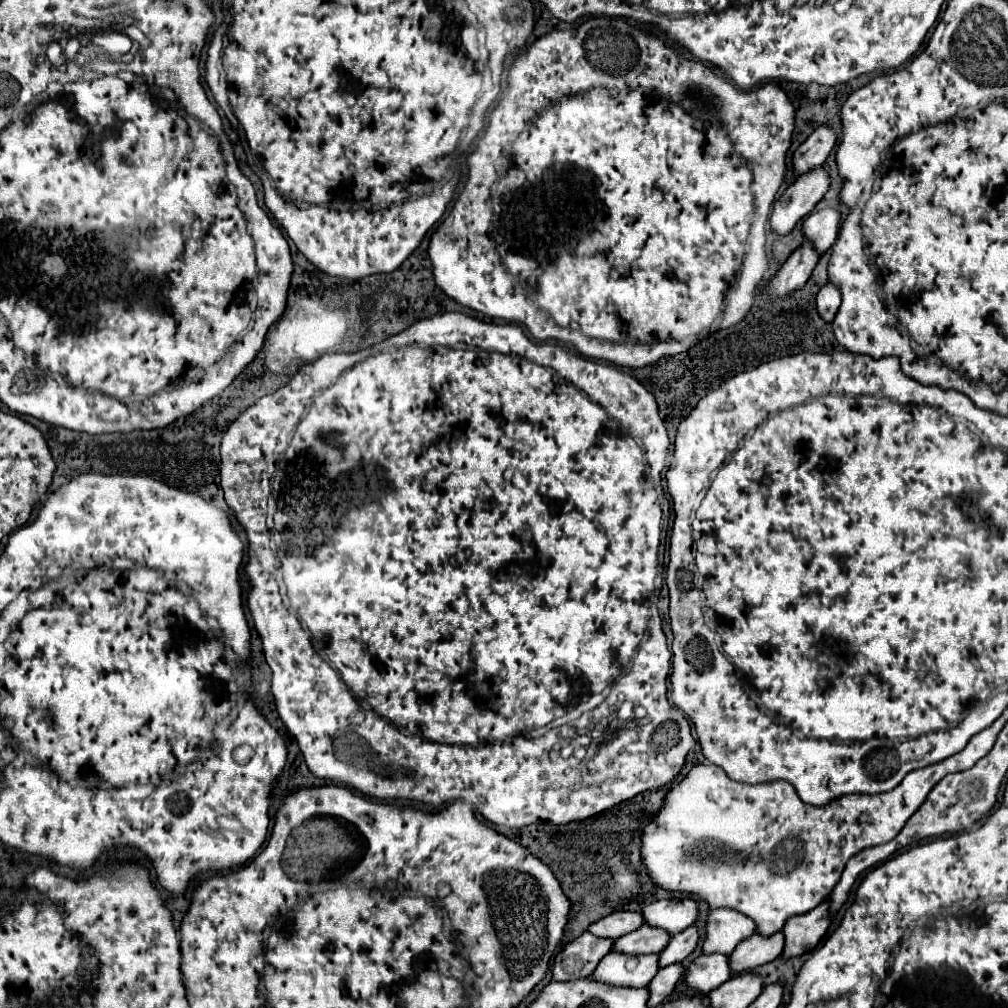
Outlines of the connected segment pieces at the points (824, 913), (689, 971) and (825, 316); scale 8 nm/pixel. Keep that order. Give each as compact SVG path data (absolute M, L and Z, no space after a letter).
M828 900L806 914L788 918L782 928L782 934L784 934L782 958L794 958L794 956L812 952L822 940L822 936L826 934L828 926L830 926Z
M710 954L710 956L698 956L684 972L684 982L700 990L702 994L708 994L710 990L718 988L730 978L730 964L728 956L722 954Z
M826 284L818 296L816 296L816 308L818 308L818 314L824 322L832 322L836 312L838 312L838 306L840 306L840 294L838 294L838 288L832 286L832 284Z

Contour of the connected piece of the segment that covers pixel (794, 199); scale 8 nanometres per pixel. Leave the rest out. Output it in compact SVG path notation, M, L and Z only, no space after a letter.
M814 168L804 176L798 176L794 184L780 196L774 204L774 212L770 218L770 230L778 236L792 232L792 228L812 212L812 208L822 200L830 186L830 176L826 170Z

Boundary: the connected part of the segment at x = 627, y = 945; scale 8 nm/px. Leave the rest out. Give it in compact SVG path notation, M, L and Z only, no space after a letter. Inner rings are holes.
M640 926L638 930L620 936L612 944L612 952L624 952L624 954L658 954L662 946L670 940L670 934L664 930L654 930L652 926Z

